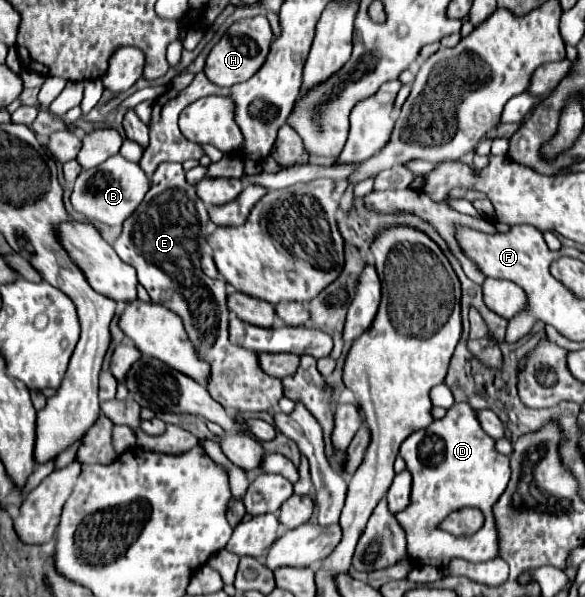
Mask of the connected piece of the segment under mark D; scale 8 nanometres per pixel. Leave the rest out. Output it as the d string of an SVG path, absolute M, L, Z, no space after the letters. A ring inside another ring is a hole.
M454 403L446 415L432 421L430 427L420 429L404 441L400 455L406 461L408 471L412 471L412 491L410 505L396 513L396 521L404 525L408 557L420 565L446 567L452 557L462 557L466 561L490 561L500 555L500 539L496 533L496 521L492 507L504 493L510 479L508 457L494 449L494 439L488 437L470 405ZM460 507L480 507L486 521L484 527L472 537L454 537L446 531L436 529L452 511Z

